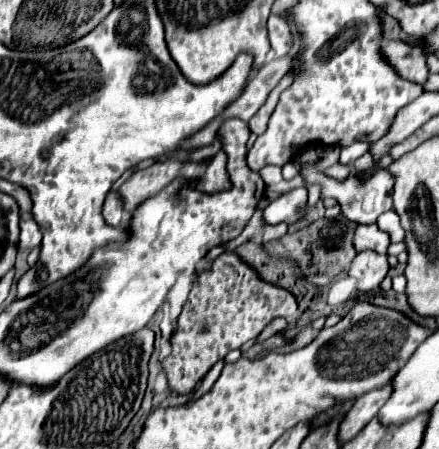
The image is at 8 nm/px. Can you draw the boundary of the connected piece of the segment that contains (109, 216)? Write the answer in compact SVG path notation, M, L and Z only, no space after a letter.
M133 167L126 171L120 178L113 184L111 192L107 194L105 198L105 206L103 206L103 218L109 226L119 226L121 220L123 220L123 200L119 196L119 188L121 185L136 171L136 167Z

